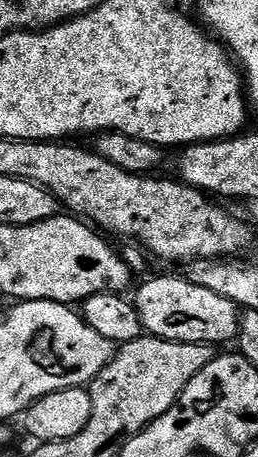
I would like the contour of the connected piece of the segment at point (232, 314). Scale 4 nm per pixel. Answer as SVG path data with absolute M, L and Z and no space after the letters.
M188 277L153 278L138 285L135 305L141 325L154 338L176 342L232 343L241 327L242 311L231 300L189 281Z

